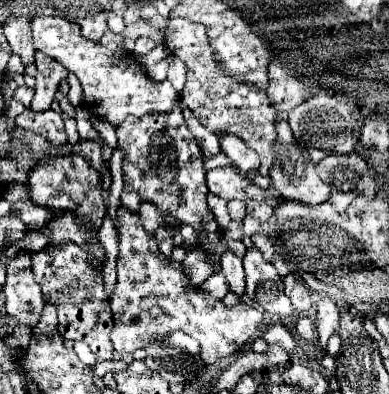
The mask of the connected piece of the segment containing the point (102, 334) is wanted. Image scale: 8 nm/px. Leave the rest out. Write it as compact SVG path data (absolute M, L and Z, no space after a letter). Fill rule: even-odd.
M68 242L62 251L36 251L32 253L34 279L42 289L44 301L58 309L58 333L70 341L84 341L100 359L112 359L110 355L110 323L112 311L104 289L104 277L96 273L88 261L86 251Z

